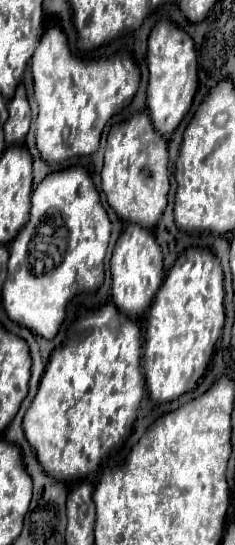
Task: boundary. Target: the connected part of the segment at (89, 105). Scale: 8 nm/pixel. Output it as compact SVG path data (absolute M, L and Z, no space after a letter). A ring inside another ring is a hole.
M50 25L32 57L32 79L34 79L34 99L38 103L36 119L36 147L46 163L60 163L76 155L92 155L100 145L100 135L110 117L128 107L138 91L140 71L130 55L114 55L100 61L82 61L72 57L68 49L66 35L58 25Z

